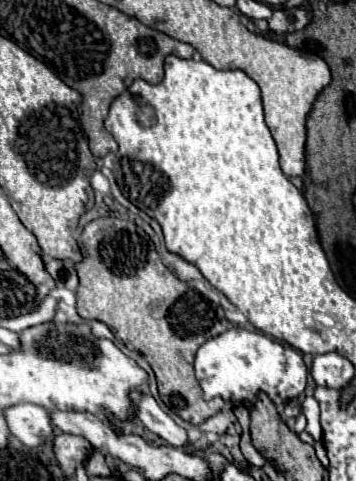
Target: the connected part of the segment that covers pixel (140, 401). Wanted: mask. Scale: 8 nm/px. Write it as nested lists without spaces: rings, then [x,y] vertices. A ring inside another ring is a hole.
[[[132,391],[132,401],[134,401],[134,407],[138,409],[138,419],[144,423],[146,429],[150,429],[158,437],[162,437],[172,447],[180,449],[180,447],[190,445],[186,429],[178,427],[174,423],[174,419],[158,407],[158,403],[154,401],[154,397],[150,393],[142,395],[142,393]]]

